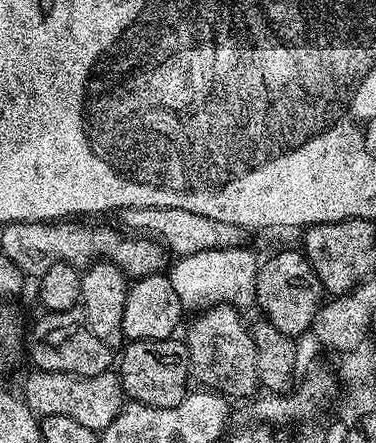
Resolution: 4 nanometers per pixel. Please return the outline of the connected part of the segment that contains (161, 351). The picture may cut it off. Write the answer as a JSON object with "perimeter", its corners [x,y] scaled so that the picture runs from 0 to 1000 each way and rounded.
{"perimeter":[[[479,763],[359,765],[335,772],[322,797],[324,801],[316,801],[322,876],[351,907],[423,923],[455,923],[455,914],[476,914],[476,905],[487,905],[503,889],[508,880],[503,790]]]}

